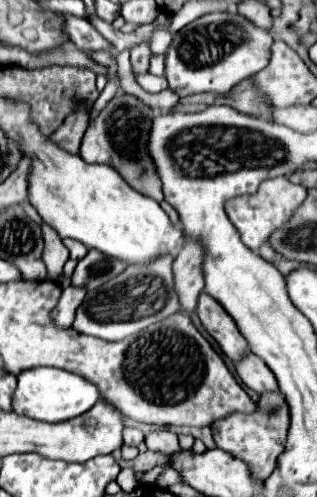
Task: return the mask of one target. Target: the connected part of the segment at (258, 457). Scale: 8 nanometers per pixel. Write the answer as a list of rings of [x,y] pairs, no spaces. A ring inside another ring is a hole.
[[[281,392],[261,394],[255,414],[237,414],[235,412],[235,414],[211,424],[217,448],[229,452],[235,458],[241,458],[249,466],[251,474],[259,480],[265,480],[275,470],[277,458],[285,448],[287,428],[289,428],[289,408],[287,408],[287,402],[281,396]]]

